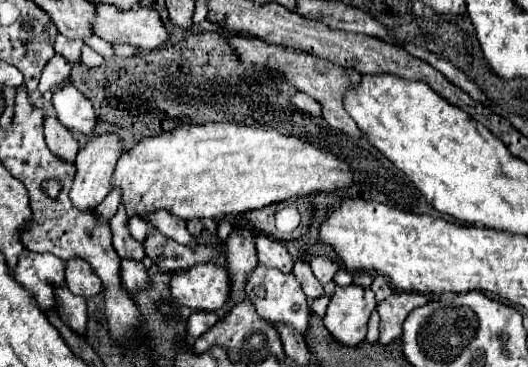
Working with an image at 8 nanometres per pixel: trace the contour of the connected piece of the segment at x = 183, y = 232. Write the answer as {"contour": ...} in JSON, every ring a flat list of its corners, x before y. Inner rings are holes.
{"contour":[[153,213,153,217,149,217,149,223,161,231,165,237,187,245,187,247,197,247,199,241,187,231,187,223,181,221,179,217,173,217,171,213]]}

